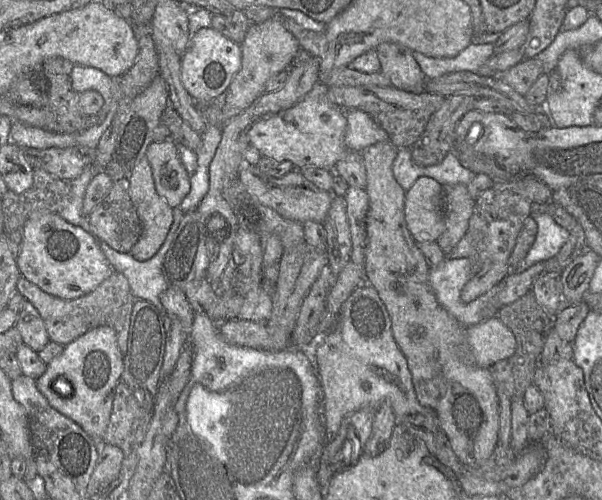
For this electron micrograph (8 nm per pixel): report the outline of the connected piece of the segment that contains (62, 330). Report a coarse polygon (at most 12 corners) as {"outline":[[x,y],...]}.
{"outline":[[113,271],[73,300],[22,276],[16,290],[37,309],[51,342],[65,346],[91,329],[116,331],[127,352],[135,298]]}

